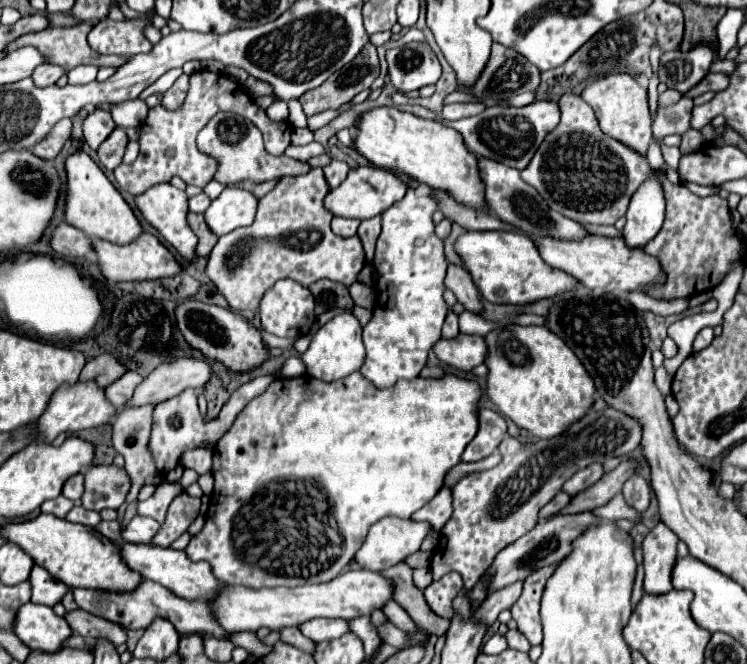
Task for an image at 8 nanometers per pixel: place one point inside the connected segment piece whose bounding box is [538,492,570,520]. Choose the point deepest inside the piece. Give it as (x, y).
(558, 503)

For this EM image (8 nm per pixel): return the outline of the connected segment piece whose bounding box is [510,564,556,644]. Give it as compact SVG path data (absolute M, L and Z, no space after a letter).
M556 564L532 572L532 576L528 576L528 580L524 580L522 596L510 608L512 618L518 624L518 630L530 640L530 644L540 644L542 642L540 598L542 598L544 584L546 584L548 576L554 572L554 568L556 568Z

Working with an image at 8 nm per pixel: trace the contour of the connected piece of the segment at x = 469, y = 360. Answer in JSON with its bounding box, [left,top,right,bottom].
[432,334,486,372]

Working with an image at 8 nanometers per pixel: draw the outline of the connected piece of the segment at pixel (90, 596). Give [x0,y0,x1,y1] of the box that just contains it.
[74,580,232,640]

